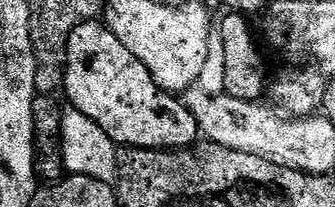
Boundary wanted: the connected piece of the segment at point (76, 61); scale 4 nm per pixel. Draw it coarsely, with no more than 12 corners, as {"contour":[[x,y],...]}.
{"contour":[[104,22],[74,29],[63,95],[114,145],[192,147],[195,117]]}

